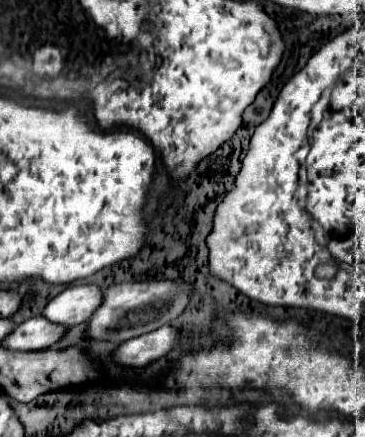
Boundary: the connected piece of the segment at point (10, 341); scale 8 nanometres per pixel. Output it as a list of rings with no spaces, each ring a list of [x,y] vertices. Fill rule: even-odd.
[[[36,316],[18,324],[16,332],[12,332],[2,344],[12,350],[42,350],[62,340],[68,330],[70,328],[54,324],[44,316]]]

